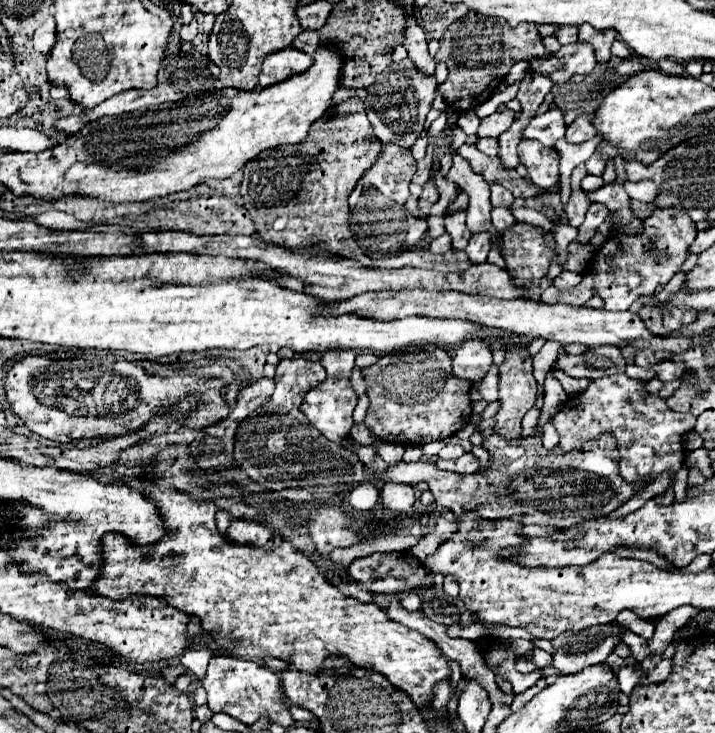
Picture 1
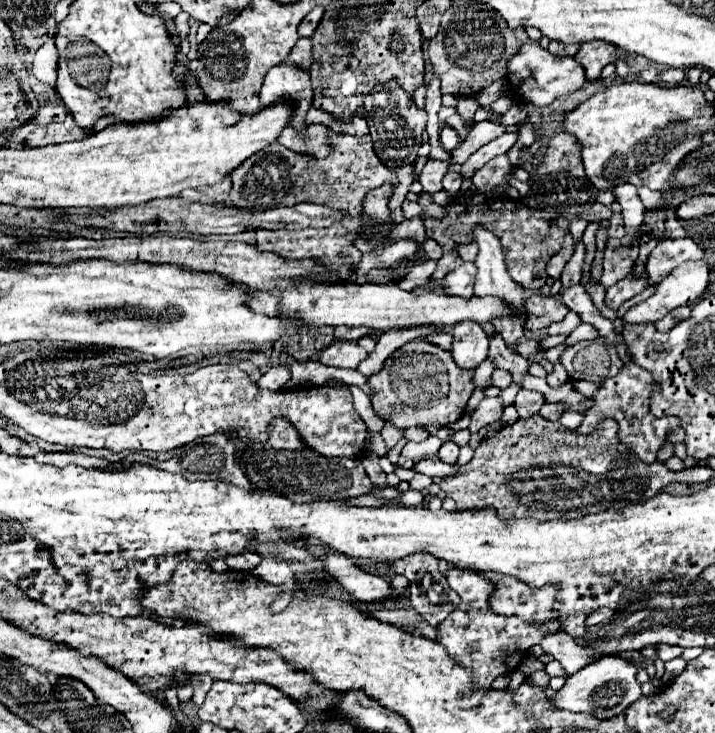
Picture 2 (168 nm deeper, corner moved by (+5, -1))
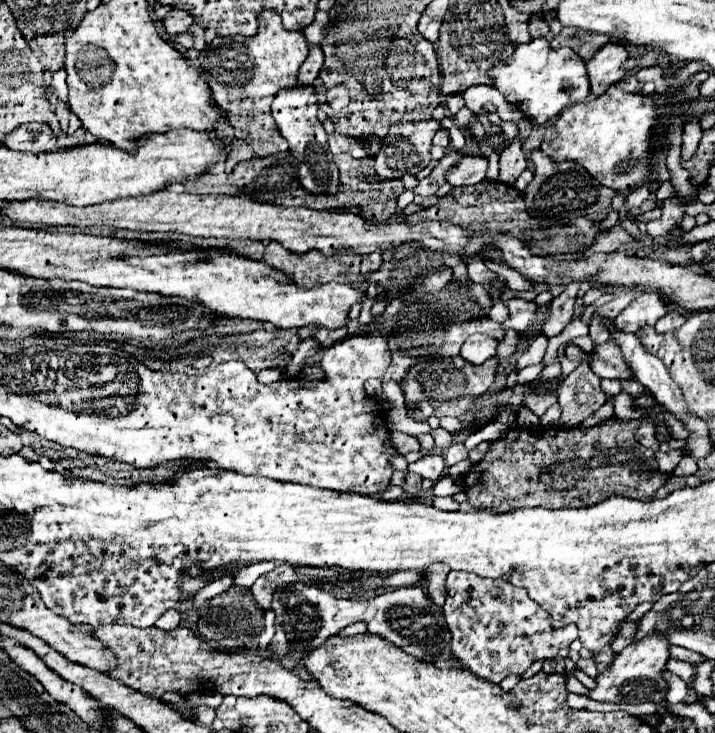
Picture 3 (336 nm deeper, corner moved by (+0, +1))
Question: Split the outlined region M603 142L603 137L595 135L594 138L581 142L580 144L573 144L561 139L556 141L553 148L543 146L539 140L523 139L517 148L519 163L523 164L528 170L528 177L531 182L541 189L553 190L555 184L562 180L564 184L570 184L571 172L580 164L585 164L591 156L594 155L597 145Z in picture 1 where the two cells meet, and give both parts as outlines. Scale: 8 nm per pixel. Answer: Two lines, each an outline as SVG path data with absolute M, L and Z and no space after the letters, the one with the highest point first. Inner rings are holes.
M595 135L594 138L580 144L573 144L565 139L556 141L554 148L560 153L559 180L562 180L564 184L570 184L571 172L578 165L585 164L594 155L596 146L601 142L603 137L600 135Z
M523 139L517 148L519 163L528 170L531 182L541 189L553 190L559 183L560 153L543 146L539 140Z

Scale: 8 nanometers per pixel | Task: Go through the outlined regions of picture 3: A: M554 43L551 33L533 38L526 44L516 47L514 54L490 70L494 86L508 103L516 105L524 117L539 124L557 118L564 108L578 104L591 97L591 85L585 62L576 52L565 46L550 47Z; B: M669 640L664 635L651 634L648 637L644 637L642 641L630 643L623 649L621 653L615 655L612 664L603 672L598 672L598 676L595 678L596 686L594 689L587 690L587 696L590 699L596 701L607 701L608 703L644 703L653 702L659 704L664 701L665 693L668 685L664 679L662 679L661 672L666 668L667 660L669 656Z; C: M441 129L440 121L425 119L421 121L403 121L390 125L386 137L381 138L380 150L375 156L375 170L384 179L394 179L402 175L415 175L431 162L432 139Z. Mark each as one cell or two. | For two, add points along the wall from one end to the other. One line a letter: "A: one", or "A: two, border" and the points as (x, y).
A: one
B: one
C: one

